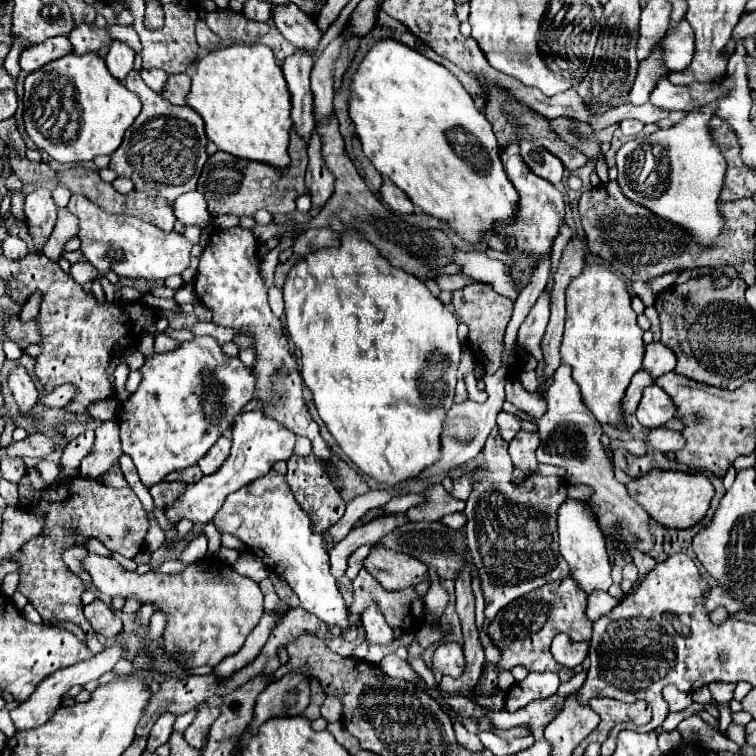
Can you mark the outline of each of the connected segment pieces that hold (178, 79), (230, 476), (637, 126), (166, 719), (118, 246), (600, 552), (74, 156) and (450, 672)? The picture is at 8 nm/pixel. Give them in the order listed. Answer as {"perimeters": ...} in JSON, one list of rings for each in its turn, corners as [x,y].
{"perimeters":[[[[189,74],[169,76],[169,82],[165,84],[165,90],[163,90],[163,98],[167,98],[175,106],[185,106],[187,104],[185,98],[189,94],[189,88],[191,88]]],[[[259,410],[237,414],[231,432],[233,432],[231,454],[223,462],[223,466],[215,474],[203,476],[199,482],[189,484],[185,488],[183,496],[179,496],[179,500],[173,506],[165,508],[165,516],[167,516],[167,520],[171,524],[175,524],[175,522],[179,522],[183,518],[191,520],[193,524],[207,524],[207,522],[211,522],[213,516],[217,514],[217,510],[221,508],[223,500],[231,492],[239,490],[239,486],[243,486],[243,484],[253,482],[255,478],[265,476],[277,460],[289,460],[289,456],[293,454],[295,440],[297,440],[295,434],[285,430],[279,422],[263,416]]],[[[623,120],[621,124],[621,132],[625,134],[625,136],[635,136],[635,134],[639,134],[641,130],[643,130],[643,122],[639,122],[639,120]]],[[[163,712],[157,722],[153,724],[151,728],[151,734],[149,734],[149,744],[147,744],[147,750],[155,750],[159,748],[161,744],[165,744],[173,732],[173,722],[175,722],[175,714],[171,712]]],[[[71,196],[69,212],[81,222],[77,234],[81,240],[81,252],[101,272],[115,270],[119,276],[165,280],[167,276],[183,274],[183,270],[189,268],[189,252],[193,244],[177,232],[163,232],[139,218],[109,214],[83,196]]],[[[567,500],[559,508],[559,550],[571,568],[571,578],[587,594],[593,590],[607,590],[613,584],[609,556],[605,552],[605,536],[599,530],[597,518],[593,516],[593,510],[587,502]]],[[[113,40],[105,60],[97,54],[79,56],[71,52],[49,62],[43,70],[31,72],[25,78],[23,120],[25,132],[35,146],[65,164],[91,162],[95,156],[113,154],[121,146],[125,130],[141,112],[141,100],[121,84],[133,70],[133,58],[131,48]]],[[[447,642],[441,644],[435,654],[433,654],[433,668],[439,670],[441,674],[447,676],[461,676],[465,668],[465,658],[463,658],[463,648],[457,642]]]]}

